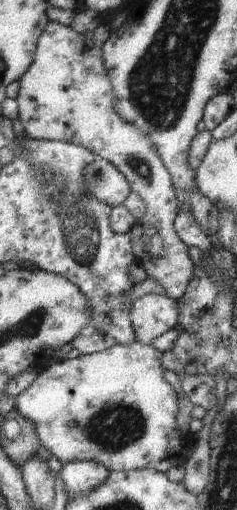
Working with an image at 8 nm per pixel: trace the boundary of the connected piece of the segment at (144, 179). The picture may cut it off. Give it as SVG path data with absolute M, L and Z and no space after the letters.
M49 22L40 38L34 62L19 84L21 87L16 98L19 103L19 119L29 138L54 142L63 141L88 148L99 158L108 160L113 166L116 166L128 180L132 193L138 194L141 200L144 200L146 214L142 218L136 219L136 224L132 226L130 232L133 247L138 250L139 263L145 269L147 276L160 282L160 286L166 290L166 295L179 302L187 294L188 286L195 274L195 266L188 254L187 244L180 239L175 230L175 221L181 212L178 190L172 181L171 172L162 162L162 158L156 152L156 146L150 142L150 138L144 136L140 130L136 130L136 126L126 122L120 116L119 110L116 110L118 98L116 98L112 82L110 82L106 66L104 66L102 48L87 41L84 33L78 34L76 30L66 27L64 24Z

